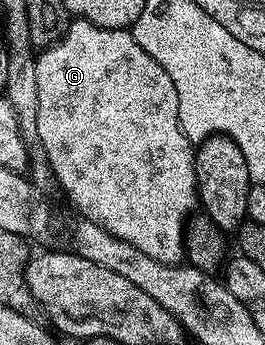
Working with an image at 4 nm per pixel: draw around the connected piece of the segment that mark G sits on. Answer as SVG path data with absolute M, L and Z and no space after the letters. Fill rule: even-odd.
M74 19L69 29L62 34L60 40L56 40L51 47L44 49L37 56L35 66L35 82L39 84L39 112L37 114L37 140L40 151L45 153L45 159L49 162L49 170L52 179L61 183L63 191L69 195L69 200L81 211L80 215L86 220L103 226L115 238L123 238L123 242L131 242L147 254L147 258L155 258L155 262L164 264L182 263L185 255L185 225L190 216L198 207L197 199L197 175L193 165L195 155L194 145L183 134L179 122L179 94L175 94L175 82L139 42L135 42L132 31L123 28L104 28L95 26L86 20Z

